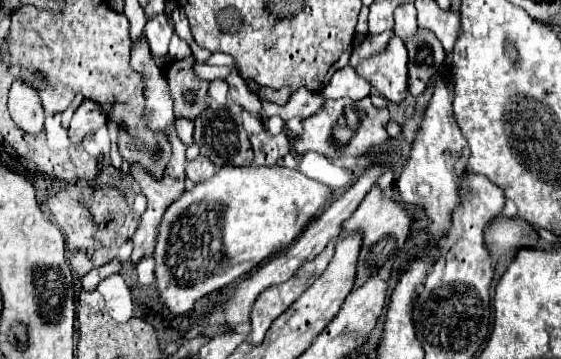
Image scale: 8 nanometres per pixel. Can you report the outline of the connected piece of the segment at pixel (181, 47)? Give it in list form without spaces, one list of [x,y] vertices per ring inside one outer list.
[[[174,35],[174,37],[170,39],[168,55],[170,55],[172,61],[176,61],[176,59],[186,59],[186,57],[190,55],[190,47],[188,47],[188,45],[178,37],[178,35]]]

